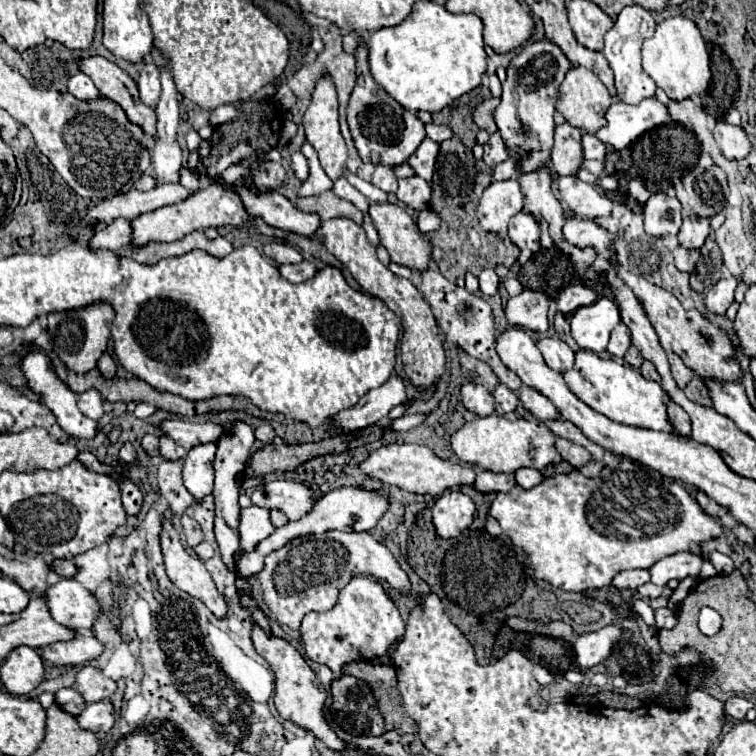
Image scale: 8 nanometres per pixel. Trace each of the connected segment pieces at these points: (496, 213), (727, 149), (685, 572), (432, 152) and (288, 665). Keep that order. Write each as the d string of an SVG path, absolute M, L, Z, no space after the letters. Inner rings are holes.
M511 180L491 182L483 192L477 206L477 220L485 232L505 234L511 216L521 212L523 196L519 194L519 184Z
M725 120L717 122L715 140L727 160L743 160L751 152L751 144L747 140L747 134L743 134L743 128L727 124Z
M677 552L671 554L663 560L659 560L657 564L653 564L649 568L651 574L651 582L657 586L665 586L671 578L683 580L687 576L693 576L699 580L699 570L701 570L701 556L693 554L693 552Z
M425 138L419 148L409 156L407 164L415 170L417 176L421 176L423 180L431 182L431 176L433 176L433 170L435 170L435 158L437 158L437 152L439 152L439 144Z
M253 624L253 628L251 628L251 640L253 640L253 648L257 650L257 654L263 656L267 660L267 664L271 666L271 670L275 672L275 708L277 708L277 712L283 718L293 720L301 728L311 730L317 738L321 738L333 750L341 750L343 746L349 746L349 744L341 742L335 736L335 732L327 726L327 722L323 720L323 704L325 704L327 692L325 692L323 684L319 682L319 678L309 668L307 660L287 640L265 632L257 624Z

